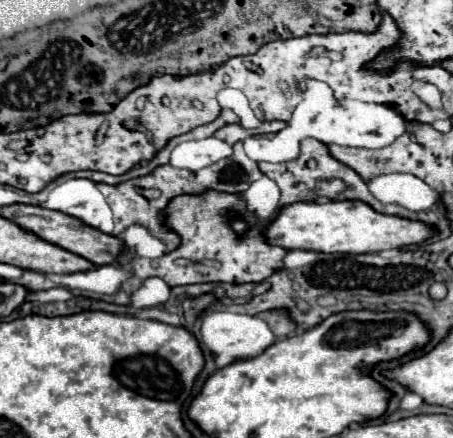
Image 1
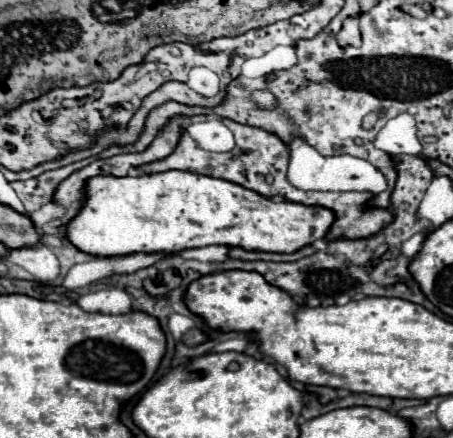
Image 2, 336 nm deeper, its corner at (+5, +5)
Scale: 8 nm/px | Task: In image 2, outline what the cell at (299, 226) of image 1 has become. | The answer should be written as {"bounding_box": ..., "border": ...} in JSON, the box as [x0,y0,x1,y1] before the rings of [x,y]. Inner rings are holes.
{"bounding_box":[64,171,334,257],"border":[[[164,171],[140,177],[96,175],[86,181],[84,203],[78,215],[64,227],[64,237],[78,251],[94,257],[136,253],[172,255],[206,245],[294,253],[322,239],[332,221],[334,213],[324,207],[268,199],[242,185],[188,171]]]}

